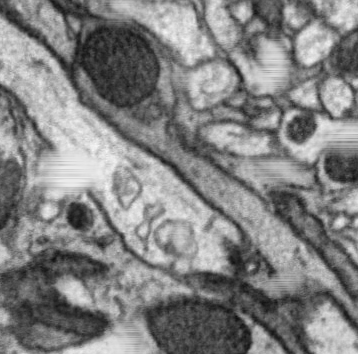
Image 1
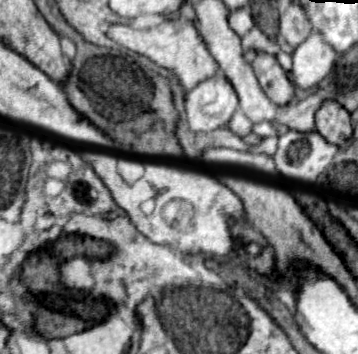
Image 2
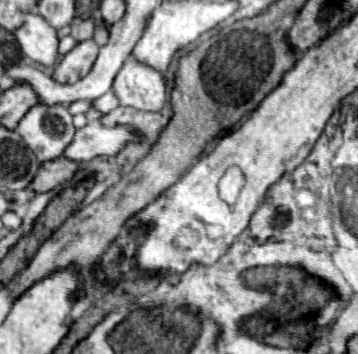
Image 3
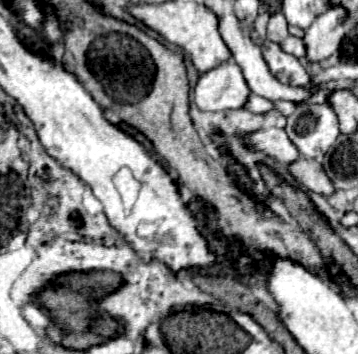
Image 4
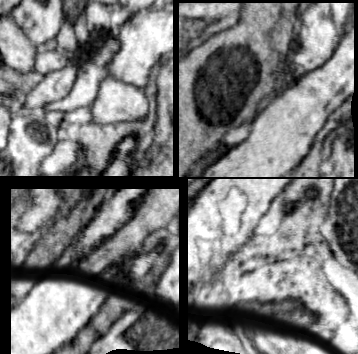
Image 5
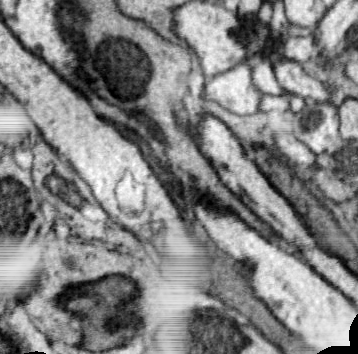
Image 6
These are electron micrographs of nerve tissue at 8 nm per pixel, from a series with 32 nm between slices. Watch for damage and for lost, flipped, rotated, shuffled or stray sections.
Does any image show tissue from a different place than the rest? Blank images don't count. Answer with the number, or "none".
none

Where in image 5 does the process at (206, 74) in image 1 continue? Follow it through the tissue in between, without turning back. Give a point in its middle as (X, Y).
(118, 102)

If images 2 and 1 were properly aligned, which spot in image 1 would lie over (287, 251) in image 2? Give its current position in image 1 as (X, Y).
(284, 267)

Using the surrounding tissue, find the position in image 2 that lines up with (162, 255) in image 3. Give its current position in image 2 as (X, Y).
(199, 233)

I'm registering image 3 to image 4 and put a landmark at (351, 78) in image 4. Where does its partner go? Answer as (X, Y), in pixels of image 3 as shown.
(6, 78)

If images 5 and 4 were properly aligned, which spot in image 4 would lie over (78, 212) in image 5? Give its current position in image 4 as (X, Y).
(282, 181)

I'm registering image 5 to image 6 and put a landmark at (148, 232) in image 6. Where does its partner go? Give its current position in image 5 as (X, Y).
(211, 253)

